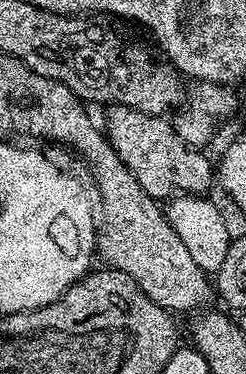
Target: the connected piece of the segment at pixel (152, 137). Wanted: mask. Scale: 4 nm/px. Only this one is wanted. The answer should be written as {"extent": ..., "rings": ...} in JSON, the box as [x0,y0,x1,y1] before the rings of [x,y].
{"extent":[105,104,213,202],"rings":[[[112,104],[106,109],[107,124],[105,135],[117,158],[141,182],[143,189],[152,198],[167,202],[176,194],[203,194],[213,184],[213,160],[206,151],[189,148],[175,132],[175,125],[170,119],[153,114],[145,114],[136,108],[126,108]]]}

